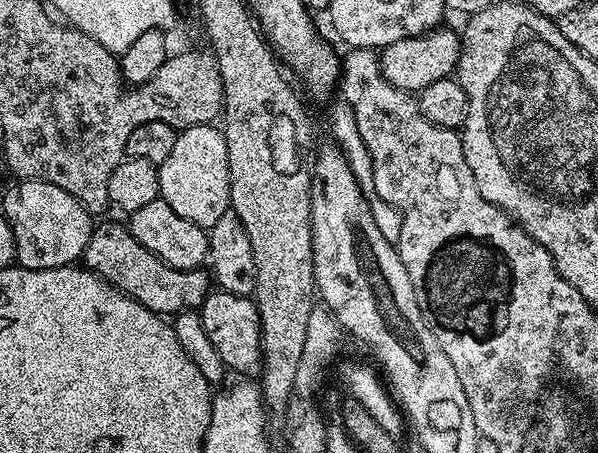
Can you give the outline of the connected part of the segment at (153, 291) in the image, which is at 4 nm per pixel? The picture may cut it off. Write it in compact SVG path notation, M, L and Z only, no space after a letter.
M101 222L90 233L88 248L84 248L82 253L81 261L85 269L111 282L116 289L144 304L144 308L153 314L173 316L187 308L201 307L202 301L212 290L212 282L205 269L172 268L134 239L122 222Z

